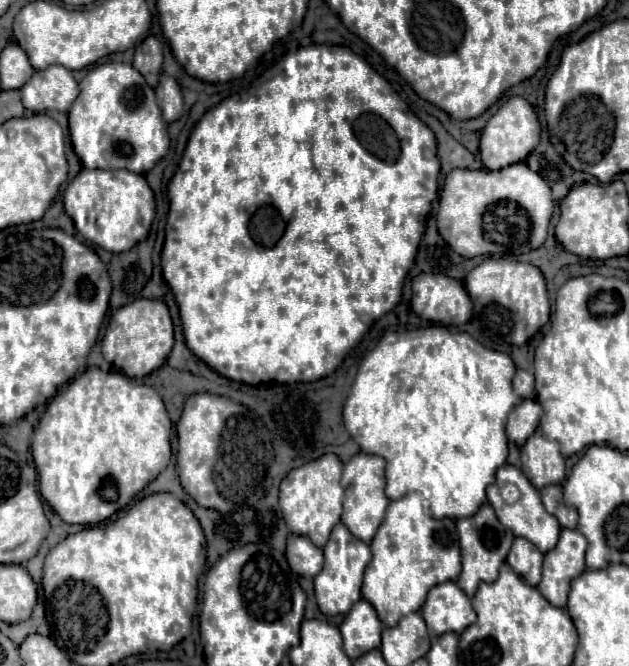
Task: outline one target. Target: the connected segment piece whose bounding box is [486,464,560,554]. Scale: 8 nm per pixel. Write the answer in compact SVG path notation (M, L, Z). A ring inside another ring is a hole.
M512 464L500 466L496 472L496 484L488 486L486 494L488 494L488 504L494 506L494 512L498 514L498 520L508 530L512 530L514 536L530 538L530 542L534 542L534 546L538 546L542 554L546 554L546 550L552 550L556 546L558 534L560 534L558 520L546 512L540 500L540 492L528 482L528 478L522 474L520 468Z

